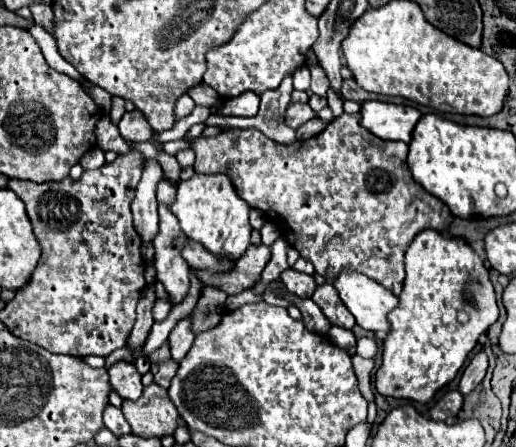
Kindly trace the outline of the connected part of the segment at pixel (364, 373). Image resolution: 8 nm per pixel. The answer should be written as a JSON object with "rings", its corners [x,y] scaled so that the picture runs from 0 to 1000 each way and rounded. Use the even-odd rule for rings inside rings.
{"rings":[[[684,796],[684,823],[688,823],[688,837],[696,846],[696,864],[700,864],[700,881],[711,890],[711,899],[723,895],[723,859],[719,859],[719,828],[723,828],[727,810],[723,805],[711,805],[711,801],[700,801],[700,796]]]}

